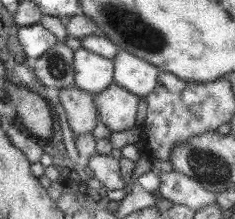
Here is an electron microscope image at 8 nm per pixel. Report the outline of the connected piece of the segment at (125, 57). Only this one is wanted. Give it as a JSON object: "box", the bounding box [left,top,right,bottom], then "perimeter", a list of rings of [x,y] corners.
{"box":[112,49,159,97],"perimeter":[[[118,49],[112,59],[113,82],[135,96],[146,97],[158,83],[159,70],[156,65],[149,64],[148,61],[121,49]]]}

